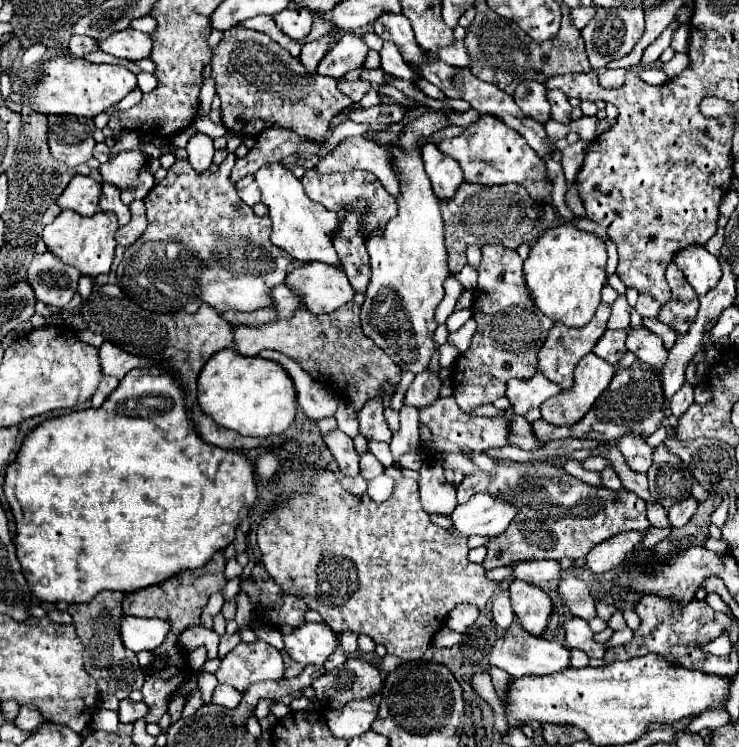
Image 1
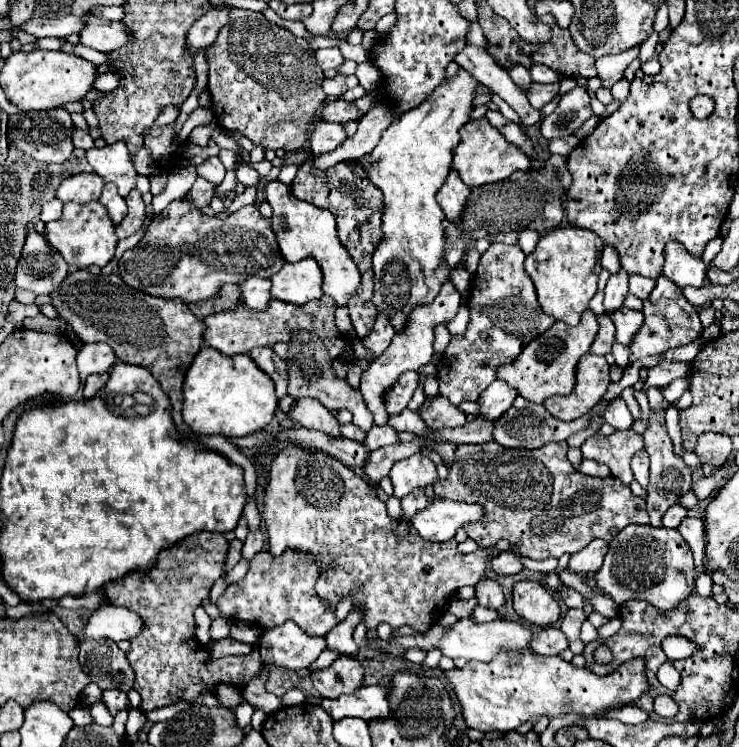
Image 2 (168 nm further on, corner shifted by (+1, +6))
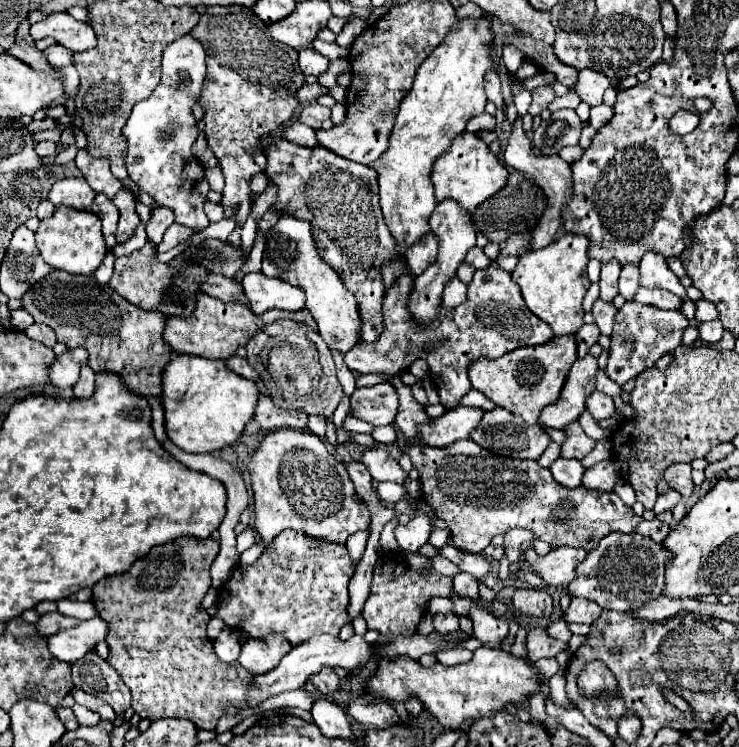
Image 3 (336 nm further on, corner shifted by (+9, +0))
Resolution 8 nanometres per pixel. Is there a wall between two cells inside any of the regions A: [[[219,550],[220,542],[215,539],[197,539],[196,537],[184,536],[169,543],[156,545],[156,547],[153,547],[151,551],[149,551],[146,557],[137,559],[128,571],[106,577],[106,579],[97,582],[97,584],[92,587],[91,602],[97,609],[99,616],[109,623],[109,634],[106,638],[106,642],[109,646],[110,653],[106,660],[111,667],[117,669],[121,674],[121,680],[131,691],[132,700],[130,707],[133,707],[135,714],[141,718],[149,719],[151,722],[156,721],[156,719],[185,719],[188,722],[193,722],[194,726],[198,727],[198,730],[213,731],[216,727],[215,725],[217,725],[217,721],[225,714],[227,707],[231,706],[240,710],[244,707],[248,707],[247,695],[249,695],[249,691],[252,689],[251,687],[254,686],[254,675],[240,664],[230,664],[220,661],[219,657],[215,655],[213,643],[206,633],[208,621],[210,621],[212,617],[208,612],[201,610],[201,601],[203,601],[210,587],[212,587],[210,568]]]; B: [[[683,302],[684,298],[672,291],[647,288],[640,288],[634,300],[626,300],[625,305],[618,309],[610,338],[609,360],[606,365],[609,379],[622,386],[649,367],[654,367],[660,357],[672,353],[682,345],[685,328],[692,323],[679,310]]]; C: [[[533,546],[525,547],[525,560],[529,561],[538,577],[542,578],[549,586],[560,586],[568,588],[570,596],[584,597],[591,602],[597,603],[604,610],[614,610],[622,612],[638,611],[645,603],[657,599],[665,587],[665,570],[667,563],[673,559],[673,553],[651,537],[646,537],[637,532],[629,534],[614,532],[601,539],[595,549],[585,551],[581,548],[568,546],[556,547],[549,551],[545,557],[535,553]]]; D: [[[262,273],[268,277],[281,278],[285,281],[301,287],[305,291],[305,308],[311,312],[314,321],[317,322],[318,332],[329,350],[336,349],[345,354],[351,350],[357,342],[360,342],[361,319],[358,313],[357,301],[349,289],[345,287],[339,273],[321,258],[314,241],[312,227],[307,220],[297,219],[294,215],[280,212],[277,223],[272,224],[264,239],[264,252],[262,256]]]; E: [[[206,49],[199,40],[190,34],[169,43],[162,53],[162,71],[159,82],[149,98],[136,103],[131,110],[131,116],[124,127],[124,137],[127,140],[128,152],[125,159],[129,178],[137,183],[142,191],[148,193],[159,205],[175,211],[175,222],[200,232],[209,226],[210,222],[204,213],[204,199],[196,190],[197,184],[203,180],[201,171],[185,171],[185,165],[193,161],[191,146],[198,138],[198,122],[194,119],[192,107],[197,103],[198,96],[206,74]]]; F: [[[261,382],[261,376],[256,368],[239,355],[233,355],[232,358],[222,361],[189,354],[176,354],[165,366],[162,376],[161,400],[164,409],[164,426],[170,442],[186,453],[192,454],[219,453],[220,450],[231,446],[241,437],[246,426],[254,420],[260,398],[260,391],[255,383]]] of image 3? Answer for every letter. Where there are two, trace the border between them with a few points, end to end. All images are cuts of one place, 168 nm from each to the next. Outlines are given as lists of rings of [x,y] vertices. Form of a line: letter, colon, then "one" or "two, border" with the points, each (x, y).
A: one
B: two, border (634, 300), (653, 304), (659, 308), (678, 310)
C: two, border (588, 552), (586, 557), (576, 567), (576, 576), (567, 585), (568, 587)
D: one
E: one
F: two, border (225, 361), (233, 371), (249, 378), (254, 383)

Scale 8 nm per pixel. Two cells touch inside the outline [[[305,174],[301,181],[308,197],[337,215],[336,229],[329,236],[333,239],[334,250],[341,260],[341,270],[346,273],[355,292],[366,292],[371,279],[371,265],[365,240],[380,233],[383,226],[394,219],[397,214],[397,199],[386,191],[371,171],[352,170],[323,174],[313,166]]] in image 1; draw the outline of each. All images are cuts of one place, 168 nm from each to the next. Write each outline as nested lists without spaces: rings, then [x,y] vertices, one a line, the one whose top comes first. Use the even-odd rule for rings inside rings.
[[[316,166],[306,171],[301,178],[304,191],[314,202],[320,202],[326,210],[334,211],[337,215],[337,226],[329,236],[334,240],[341,229],[345,215],[353,211],[352,206],[363,200],[365,202],[365,212],[359,221],[359,231],[364,238],[369,238],[375,233],[380,233],[385,226],[397,214],[397,199],[392,197],[386,188],[379,183],[371,171],[352,170],[346,172],[332,172],[328,174],[319,173]]]
[[[361,200],[352,206],[353,211],[345,215],[341,229],[333,240],[334,250],[341,260],[341,270],[349,278],[355,292],[366,292],[371,279],[371,265],[363,234],[359,231],[359,221],[365,212],[365,202]]]

